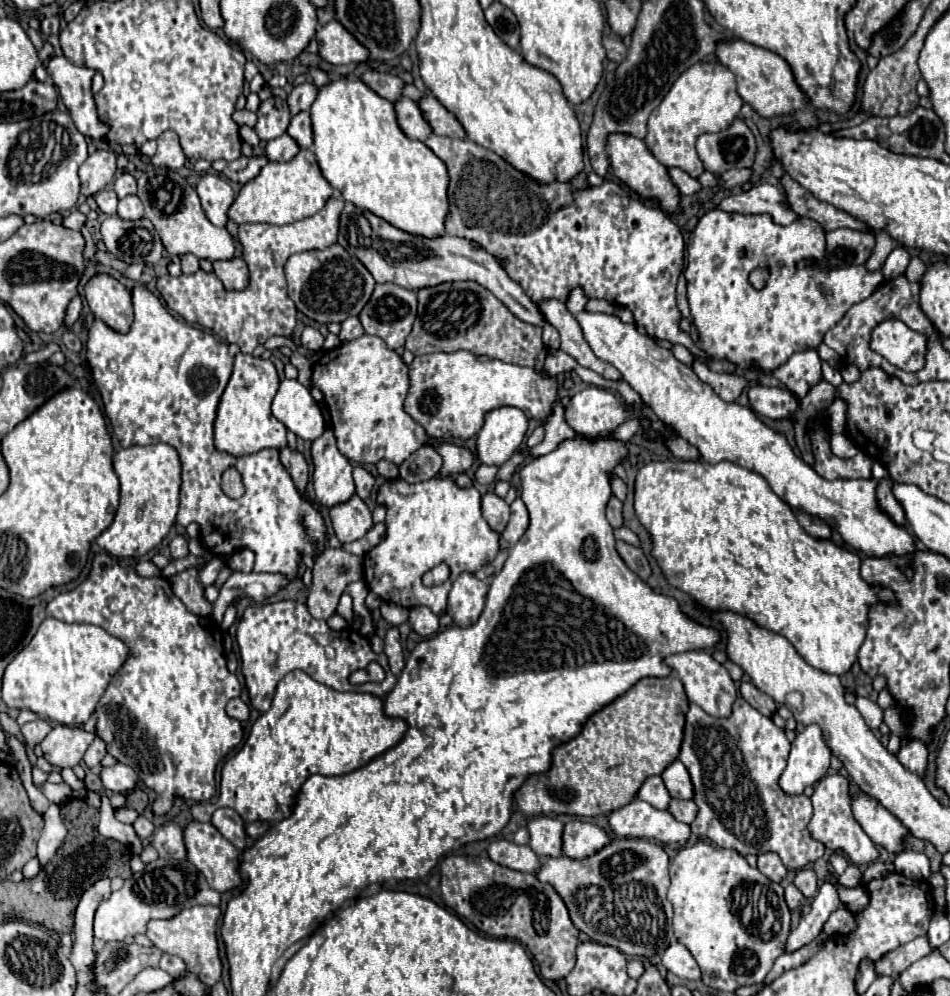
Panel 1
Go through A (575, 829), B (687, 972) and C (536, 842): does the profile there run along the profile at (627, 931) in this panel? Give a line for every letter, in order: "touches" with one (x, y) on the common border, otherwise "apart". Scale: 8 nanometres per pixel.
A: touches (588, 855)
B: touches (665, 948)
C: touches (552, 856)

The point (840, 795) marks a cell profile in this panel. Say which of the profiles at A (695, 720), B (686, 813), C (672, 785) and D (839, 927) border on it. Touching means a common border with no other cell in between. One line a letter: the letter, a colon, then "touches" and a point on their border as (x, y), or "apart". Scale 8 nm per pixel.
A: touches (809, 824)
B: apart
C: apart
D: apart

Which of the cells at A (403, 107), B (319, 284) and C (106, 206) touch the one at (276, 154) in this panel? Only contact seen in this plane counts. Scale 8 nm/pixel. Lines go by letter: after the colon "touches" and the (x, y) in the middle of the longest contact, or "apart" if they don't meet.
A: apart
B: apart
C: apart

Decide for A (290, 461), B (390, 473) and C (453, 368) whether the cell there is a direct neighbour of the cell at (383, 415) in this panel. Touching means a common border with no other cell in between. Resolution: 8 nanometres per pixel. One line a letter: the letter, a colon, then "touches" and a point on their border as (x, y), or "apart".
A: apart
B: touches (388, 460)
C: touches (407, 411)

